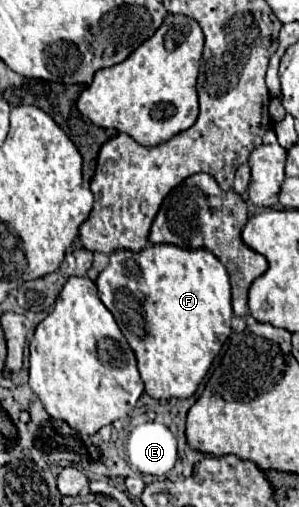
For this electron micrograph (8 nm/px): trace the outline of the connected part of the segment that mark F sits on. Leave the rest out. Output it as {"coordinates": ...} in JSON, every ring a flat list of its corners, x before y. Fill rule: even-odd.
{"coordinates":[[147,244,141,252,117,250,109,258,109,266,99,274,95,284,101,302,115,316,115,322,135,352,145,392,157,400,191,398,231,334,233,310,225,266,209,250,183,250,171,244]]}

